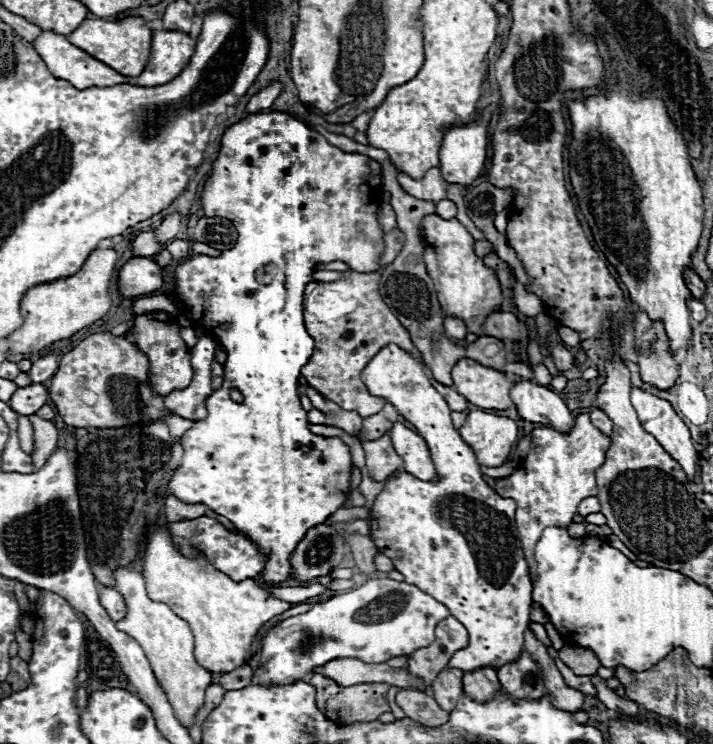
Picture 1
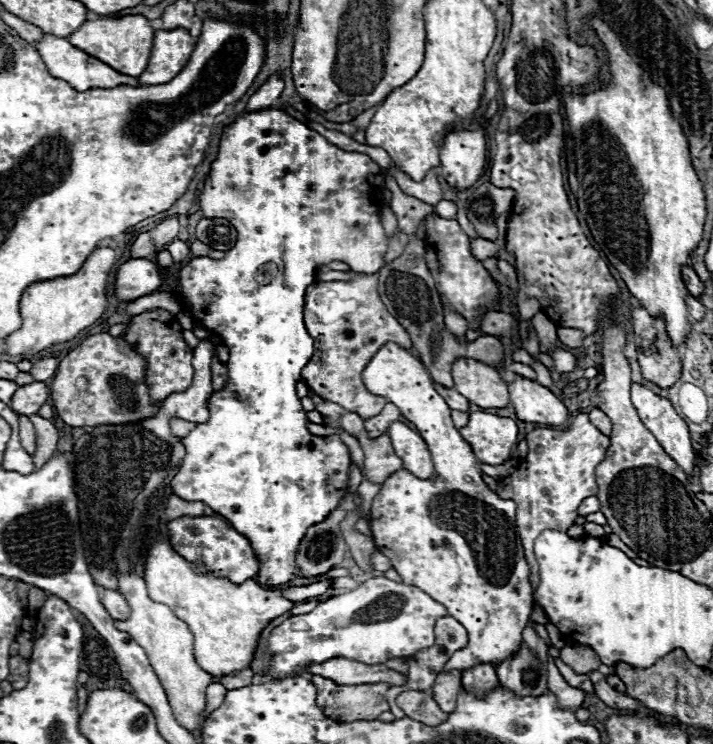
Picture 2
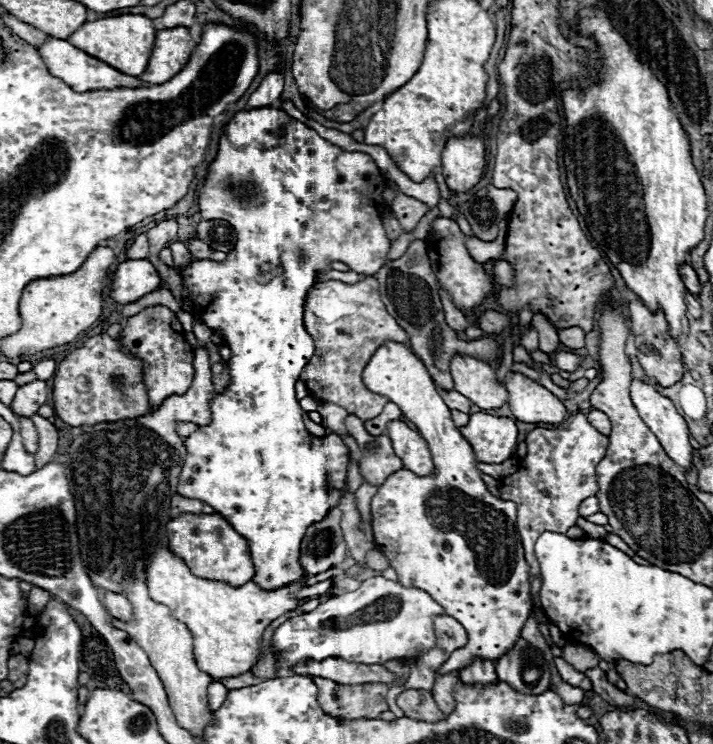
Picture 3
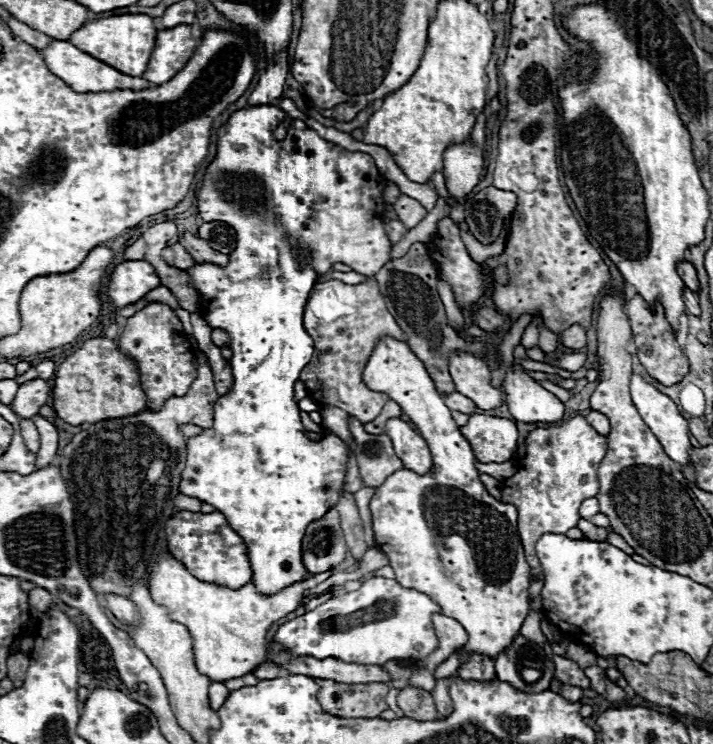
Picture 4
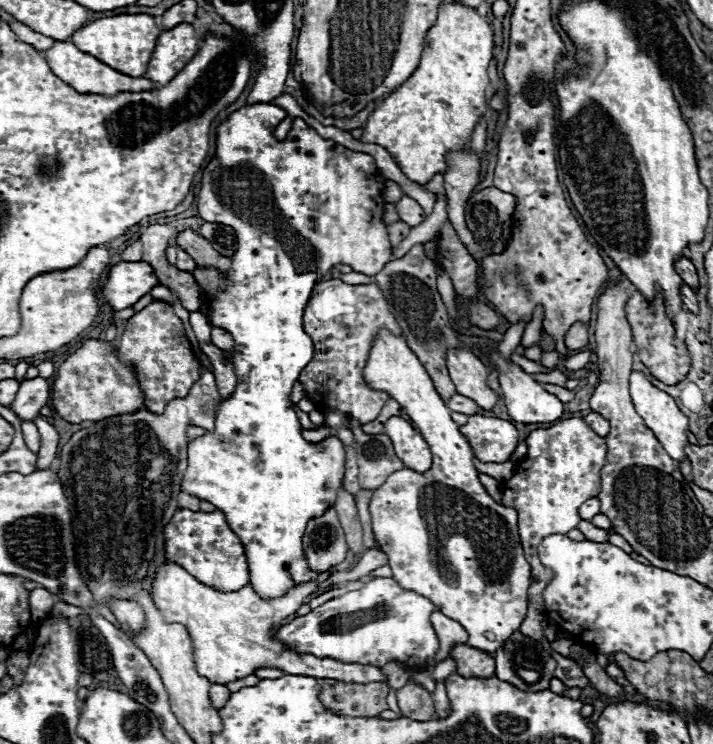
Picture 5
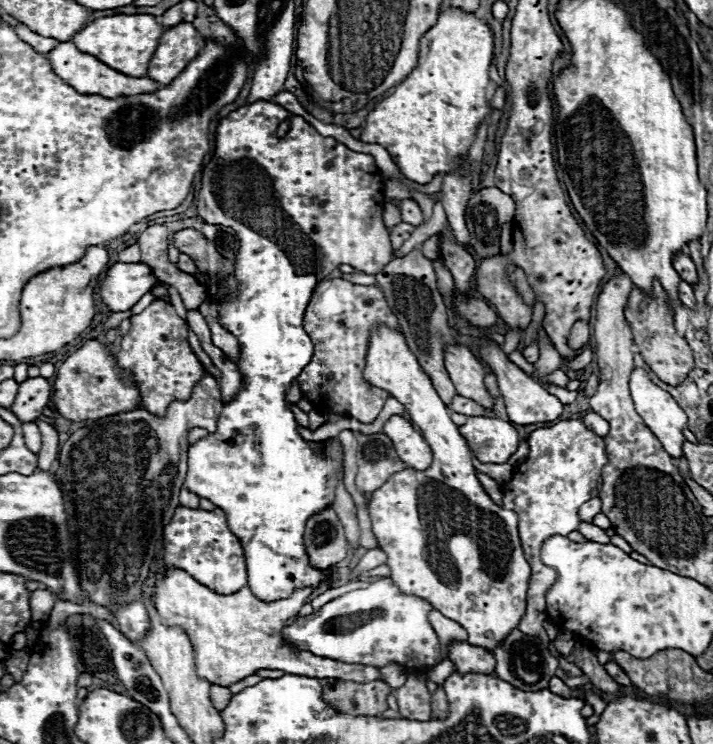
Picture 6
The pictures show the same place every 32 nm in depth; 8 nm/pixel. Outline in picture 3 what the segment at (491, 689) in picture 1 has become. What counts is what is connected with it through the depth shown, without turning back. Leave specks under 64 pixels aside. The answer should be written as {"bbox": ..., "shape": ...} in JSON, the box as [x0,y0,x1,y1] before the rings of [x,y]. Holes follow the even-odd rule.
{"bbox":[460,658,498,684],"shape":[[[474,658],[466,668],[460,670],[460,680],[466,684],[494,684],[498,680],[494,662]]]}

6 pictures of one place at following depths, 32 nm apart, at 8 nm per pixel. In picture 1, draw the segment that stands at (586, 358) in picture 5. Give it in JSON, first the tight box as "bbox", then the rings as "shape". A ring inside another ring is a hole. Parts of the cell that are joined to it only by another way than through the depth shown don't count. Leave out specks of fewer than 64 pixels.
{"bbox":[552,346,574,372],"shape":[[[554,346],[552,348],[552,358],[558,368],[558,372],[566,372],[574,366],[574,356],[564,348],[564,346]]]}

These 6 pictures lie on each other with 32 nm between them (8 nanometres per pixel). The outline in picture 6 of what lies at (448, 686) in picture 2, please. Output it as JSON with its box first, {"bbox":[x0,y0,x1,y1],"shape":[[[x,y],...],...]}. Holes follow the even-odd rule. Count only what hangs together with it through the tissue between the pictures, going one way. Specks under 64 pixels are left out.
{"bbox":[432,686,448,720],"shape":[[[438,686],[438,690],[432,694],[432,718],[444,720],[446,716],[448,716],[448,702],[442,686]]]}

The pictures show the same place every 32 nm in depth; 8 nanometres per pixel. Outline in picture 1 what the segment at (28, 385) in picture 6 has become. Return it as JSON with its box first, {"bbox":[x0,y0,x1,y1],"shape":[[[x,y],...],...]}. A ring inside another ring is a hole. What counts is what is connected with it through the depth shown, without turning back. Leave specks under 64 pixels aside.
{"bbox":[10,384,48,416],"shape":[[[30,384],[18,388],[10,400],[10,408],[20,416],[36,414],[48,400],[48,388],[44,384]]]}

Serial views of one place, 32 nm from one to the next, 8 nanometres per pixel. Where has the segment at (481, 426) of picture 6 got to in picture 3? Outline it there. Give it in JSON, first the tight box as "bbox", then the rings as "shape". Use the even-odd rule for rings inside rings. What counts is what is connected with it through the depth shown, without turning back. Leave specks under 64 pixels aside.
{"bbox":[460,412,518,464],"shape":[[[484,412],[470,414],[470,422],[462,426],[460,432],[470,442],[476,460],[484,460],[486,464],[502,464],[512,456],[518,444],[518,428],[514,420]]]}

